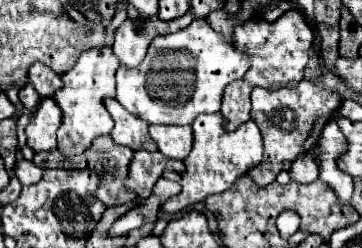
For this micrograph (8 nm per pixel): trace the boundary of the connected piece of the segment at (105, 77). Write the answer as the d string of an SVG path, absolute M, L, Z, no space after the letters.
M104 46L102 50L88 50L84 52L76 66L62 74L64 88L54 94L54 100L64 112L62 126L58 128L58 150L66 156L82 154L86 146L98 136L98 134L108 134L112 130L112 116L104 108L104 98L116 96L116 82L114 74L120 68L120 60L114 56L110 46Z

